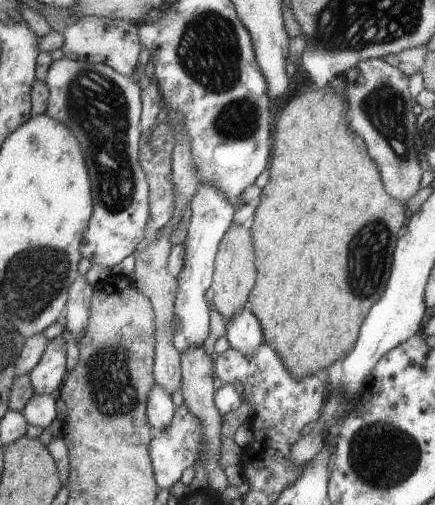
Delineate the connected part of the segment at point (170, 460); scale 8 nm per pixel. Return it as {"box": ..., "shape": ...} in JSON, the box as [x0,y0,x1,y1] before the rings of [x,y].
{"box":[149,404,203,489],"shape":[[[185,404],[174,407],[174,416],[170,425],[157,432],[149,446],[155,482],[160,489],[169,489],[179,480],[181,472],[198,460],[203,440],[200,420],[195,414]]]}

